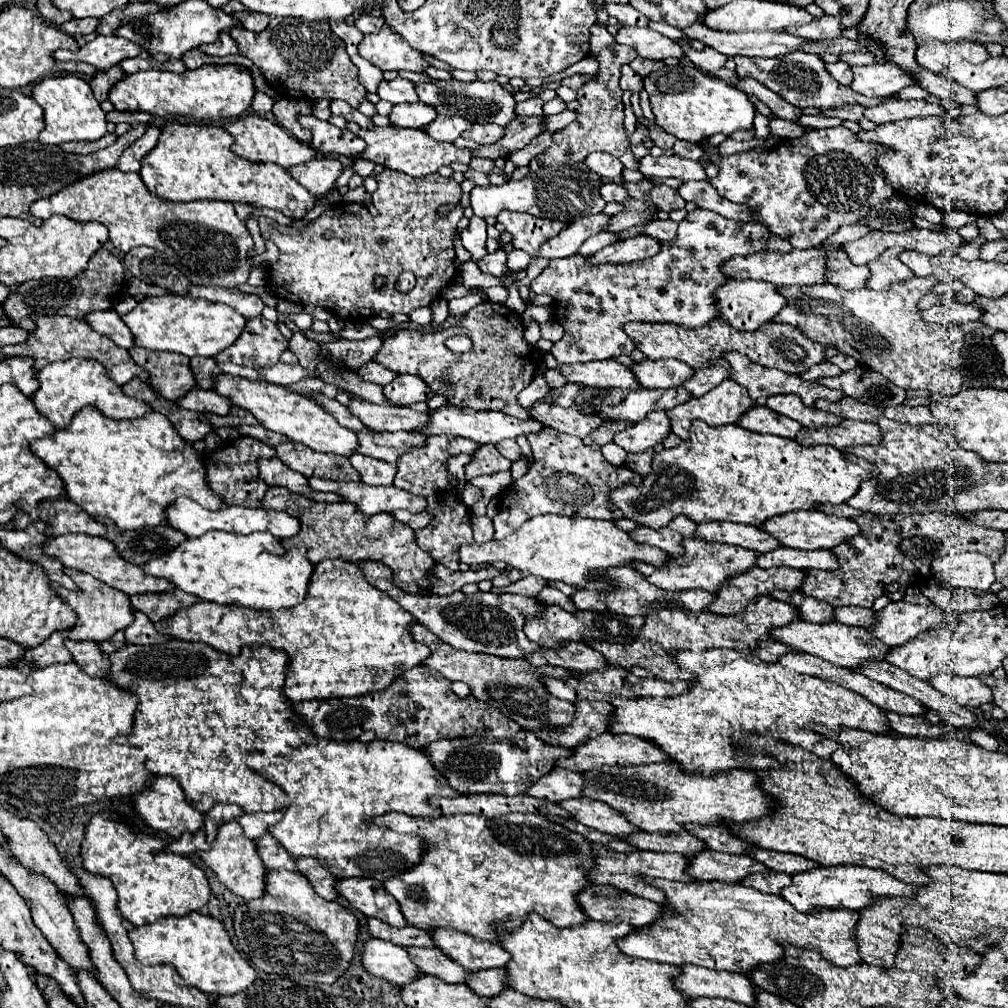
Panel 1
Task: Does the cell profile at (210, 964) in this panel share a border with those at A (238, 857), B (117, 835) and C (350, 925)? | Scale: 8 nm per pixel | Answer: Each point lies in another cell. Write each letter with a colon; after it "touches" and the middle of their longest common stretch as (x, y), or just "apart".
A: apart
B: touches (169, 915)
C: touches (247, 960)

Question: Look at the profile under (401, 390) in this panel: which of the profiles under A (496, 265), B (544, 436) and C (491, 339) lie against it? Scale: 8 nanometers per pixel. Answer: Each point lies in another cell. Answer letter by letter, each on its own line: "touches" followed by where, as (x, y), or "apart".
A: apart
B: apart
C: touches (420, 379)

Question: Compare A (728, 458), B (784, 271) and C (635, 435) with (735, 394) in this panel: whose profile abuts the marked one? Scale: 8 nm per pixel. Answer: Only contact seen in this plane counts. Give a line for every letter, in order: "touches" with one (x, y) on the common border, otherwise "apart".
A: touches (707, 424)
B: apart
C: touches (669, 420)

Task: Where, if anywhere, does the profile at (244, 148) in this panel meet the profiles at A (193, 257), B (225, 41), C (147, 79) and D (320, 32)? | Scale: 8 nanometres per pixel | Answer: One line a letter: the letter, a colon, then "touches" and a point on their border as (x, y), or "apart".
A: apart
B: apart
C: touches (238, 116)
D: apart

